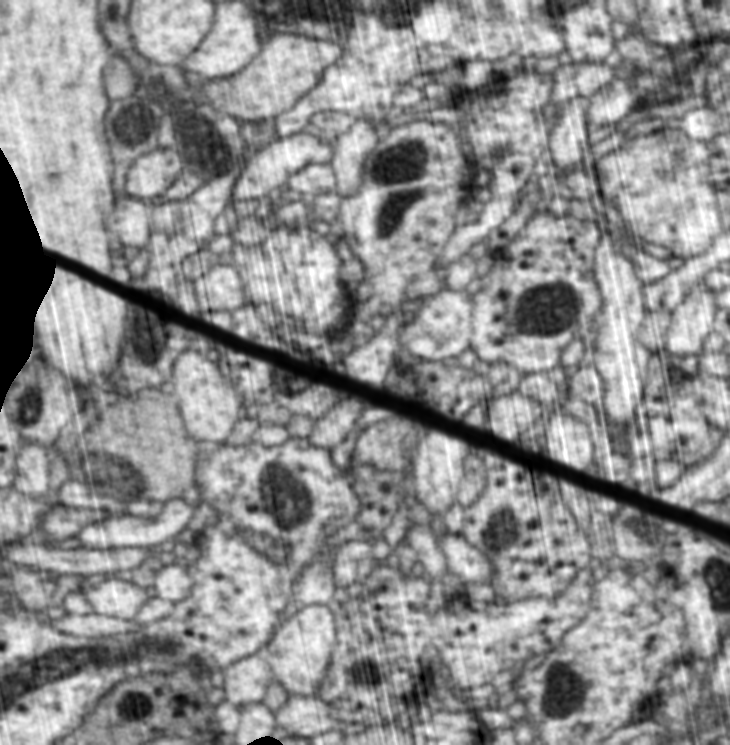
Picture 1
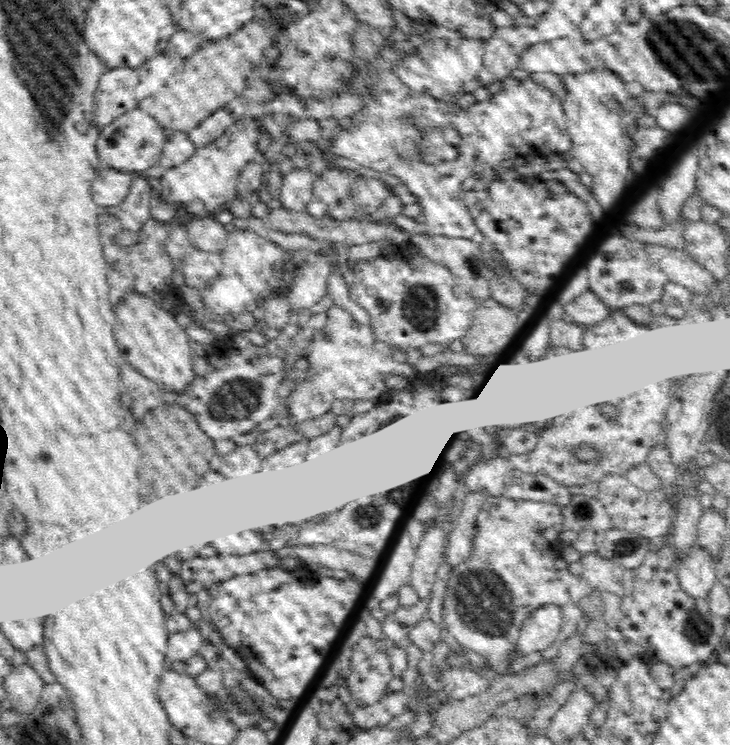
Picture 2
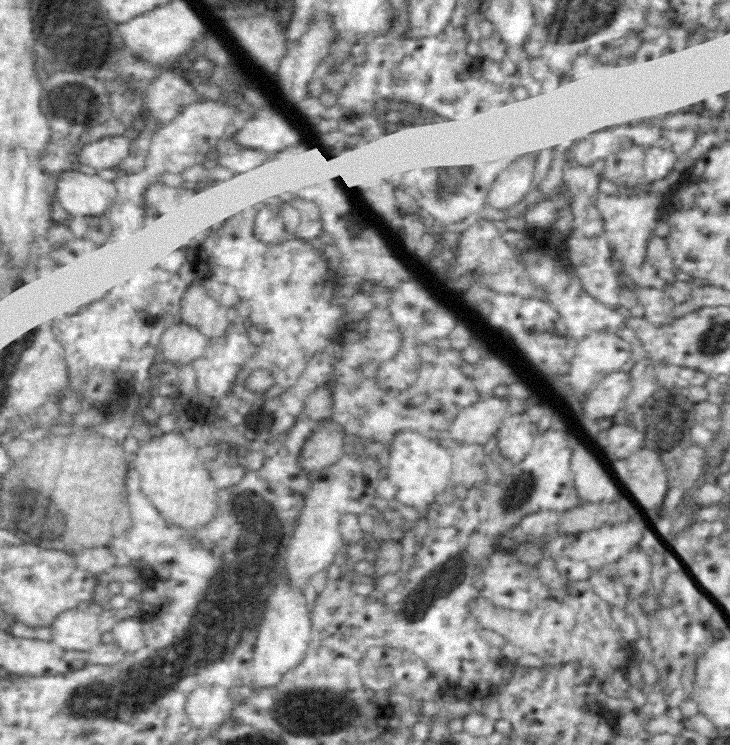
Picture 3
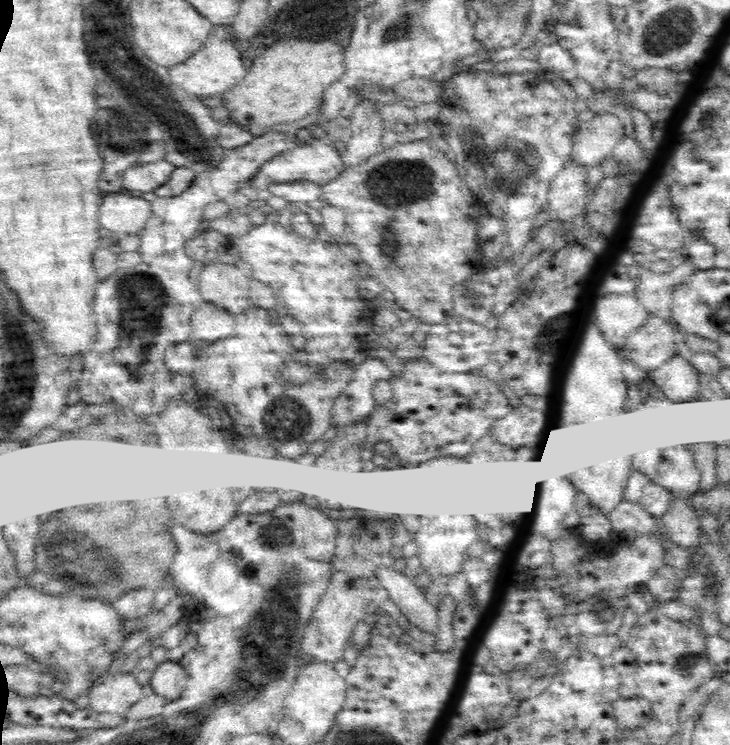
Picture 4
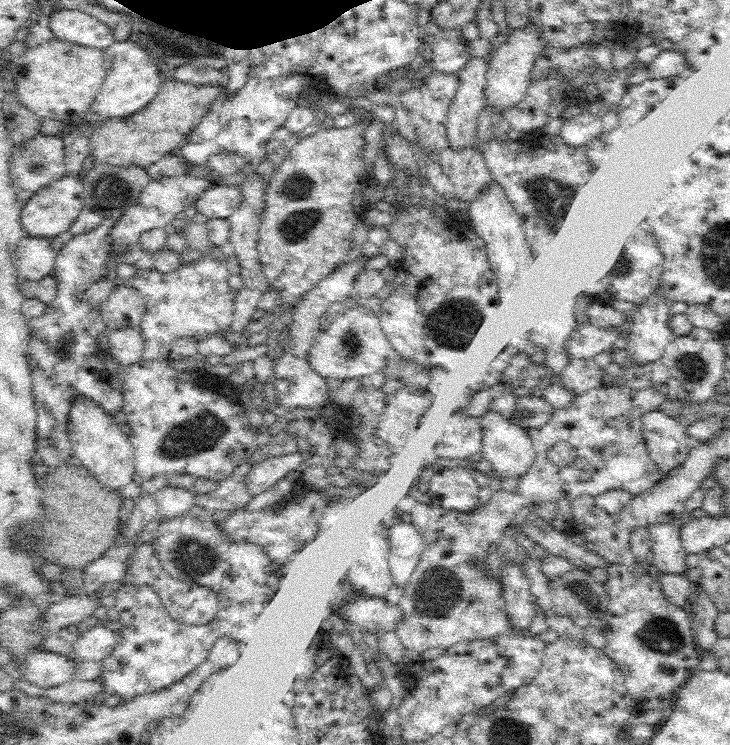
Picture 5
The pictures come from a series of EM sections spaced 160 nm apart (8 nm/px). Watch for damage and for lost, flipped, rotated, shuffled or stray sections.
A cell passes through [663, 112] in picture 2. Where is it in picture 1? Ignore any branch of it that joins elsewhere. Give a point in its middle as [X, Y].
[705, 125]

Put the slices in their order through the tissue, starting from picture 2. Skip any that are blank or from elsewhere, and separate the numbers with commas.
2, 5, 1, 4, 3

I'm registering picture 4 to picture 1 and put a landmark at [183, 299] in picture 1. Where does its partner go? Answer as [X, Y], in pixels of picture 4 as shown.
[182, 283]

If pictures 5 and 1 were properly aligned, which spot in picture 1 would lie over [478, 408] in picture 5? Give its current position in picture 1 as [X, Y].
[543, 382]

